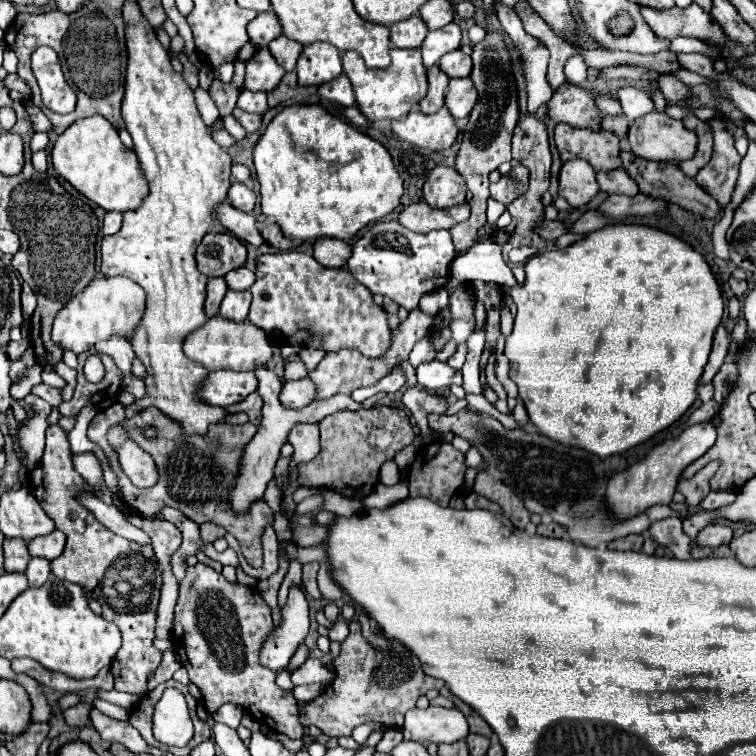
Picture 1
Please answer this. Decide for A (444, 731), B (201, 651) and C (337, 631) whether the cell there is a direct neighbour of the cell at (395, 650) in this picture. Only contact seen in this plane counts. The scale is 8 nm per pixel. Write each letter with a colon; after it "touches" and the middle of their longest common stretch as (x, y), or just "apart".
A: touches (404, 715)
B: touches (300, 721)
C: touches (348, 632)

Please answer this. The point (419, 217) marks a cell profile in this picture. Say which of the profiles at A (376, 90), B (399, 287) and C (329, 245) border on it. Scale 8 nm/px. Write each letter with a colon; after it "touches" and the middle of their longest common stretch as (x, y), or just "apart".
A: apart
B: touches (419, 232)
C: apart

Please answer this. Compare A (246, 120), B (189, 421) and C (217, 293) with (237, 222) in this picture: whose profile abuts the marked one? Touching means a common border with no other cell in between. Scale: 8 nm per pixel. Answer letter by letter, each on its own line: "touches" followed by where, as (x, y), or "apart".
A: apart
B: touches (217, 208)
C: apart

